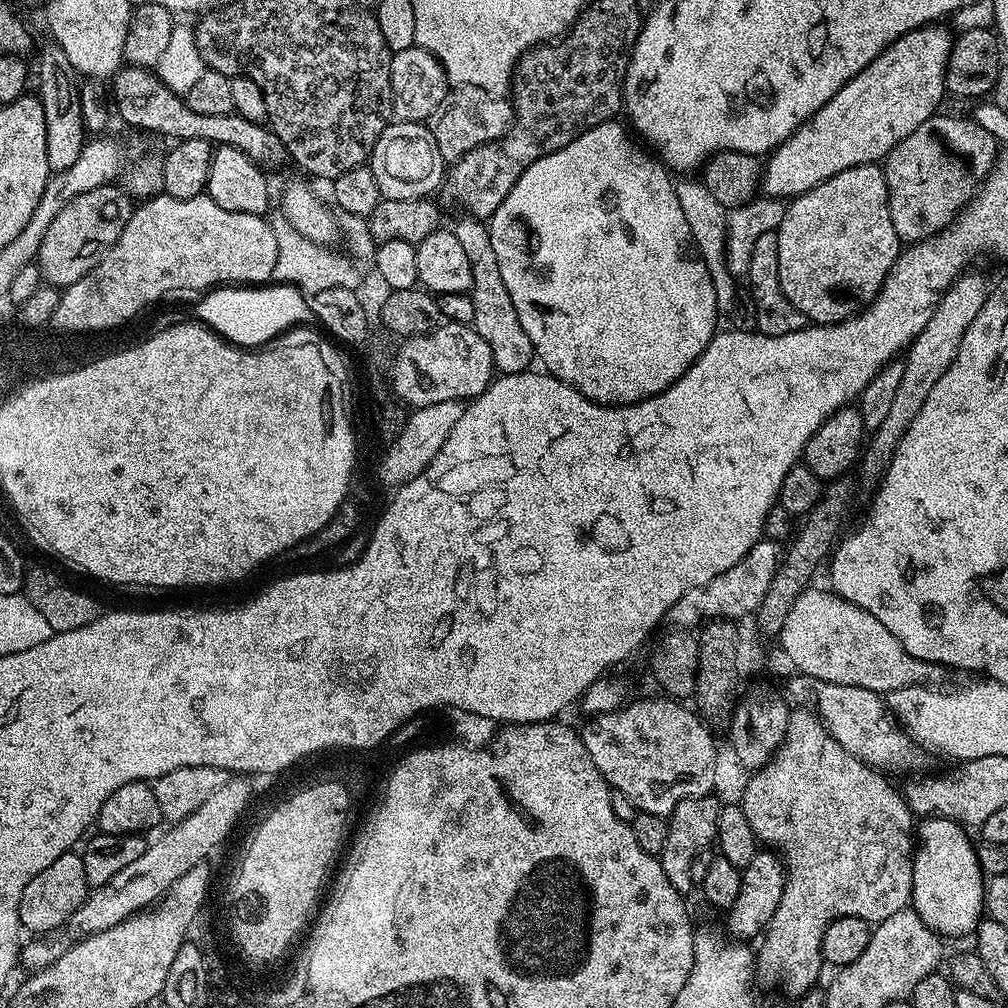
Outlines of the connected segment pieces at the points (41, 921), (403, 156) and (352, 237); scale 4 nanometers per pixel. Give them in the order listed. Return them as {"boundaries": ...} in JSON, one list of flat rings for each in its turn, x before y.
{"boundaries":[[[69,850,62,854,62,858,54,858,54,862,50,862,42,874,34,874,26,890,22,890,18,906,21,929,25,933,32,932,28,934,52,934,63,929,69,918,84,904,89,891,84,857,79,851]],[[396,120,395,122,389,122,389,124,385,126,372,151,370,167,374,174,374,182,378,182,378,190,380,191,381,197,385,200,423,200,431,197,433,195,432,191,434,191,435,188,437,191,446,179,446,161,442,158,442,154,438,150,438,142,434,142,434,134,428,129,427,123,414,120]],[[342,214,340,218,340,232,346,238,348,250,353,259,342,254,336,254,326,249,329,247,321,243,306,239,287,221,279,221,273,223,275,238,278,242,278,260,272,271,272,280,277,283,289,284,308,296,334,288,346,288,355,291,359,289,358,286,364,278,360,267,368,267,369,269,375,265,376,241,369,232,368,221,365,217]]]}

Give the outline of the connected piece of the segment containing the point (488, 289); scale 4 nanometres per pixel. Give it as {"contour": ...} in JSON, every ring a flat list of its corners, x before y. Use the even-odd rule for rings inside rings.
{"contour":[[467,214,461,215,461,217,456,225,451,225,450,231,454,234,454,238,458,238,458,242,462,245,462,250,470,262,470,278,472,279,470,295,474,302,474,318,471,327,475,328,478,335,486,341,486,346,490,346,492,366,497,373,513,376,519,372,529,371,536,360,536,351,522,322,518,322,518,310,514,310,514,302,510,302,510,293,506,291,506,282,502,282,502,270,498,270,498,257,494,255,494,246,490,242,487,223]]}

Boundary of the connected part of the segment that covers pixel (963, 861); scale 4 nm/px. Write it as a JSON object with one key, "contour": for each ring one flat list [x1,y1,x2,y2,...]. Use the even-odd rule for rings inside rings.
{"contour":[[924,818,918,824,918,839,914,844,912,857,912,899,911,911,926,922,926,926,941,938,947,936,971,937,985,915,984,885,986,873,980,866,980,860,976,856,976,848,968,837,969,829,965,825,953,820,941,820,939,818]]}

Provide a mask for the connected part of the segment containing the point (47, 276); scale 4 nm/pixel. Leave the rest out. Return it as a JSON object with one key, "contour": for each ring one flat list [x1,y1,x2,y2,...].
{"contour":[[113,182,98,186,78,194,59,211,54,222,46,231,38,250,35,263,40,269,43,283,61,290,69,288,78,278,90,274,94,266,118,242,126,222,130,222,134,200,119,183]]}

